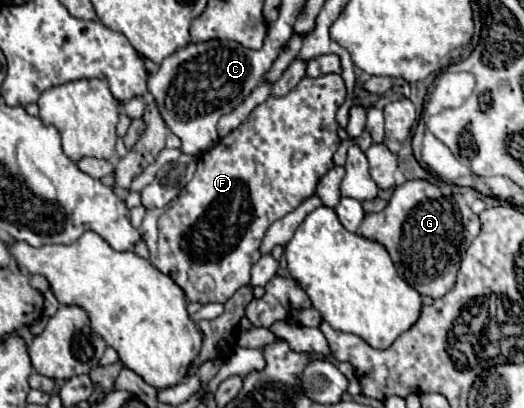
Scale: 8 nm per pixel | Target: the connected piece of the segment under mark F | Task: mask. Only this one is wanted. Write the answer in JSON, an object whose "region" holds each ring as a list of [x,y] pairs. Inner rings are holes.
{"region":[[[325,74],[319,78],[305,76],[289,94],[279,98],[269,96],[263,104],[253,108],[237,130],[199,156],[197,172],[185,186],[185,192],[167,208],[147,210],[141,234],[151,254],[149,260],[183,288],[189,302],[225,304],[241,286],[249,284],[249,270],[261,258],[259,246],[267,228],[315,194],[317,182],[335,166],[333,154],[341,142],[337,136],[339,126],[335,122],[335,112],[345,102],[345,96],[345,84],[339,74]]]}

